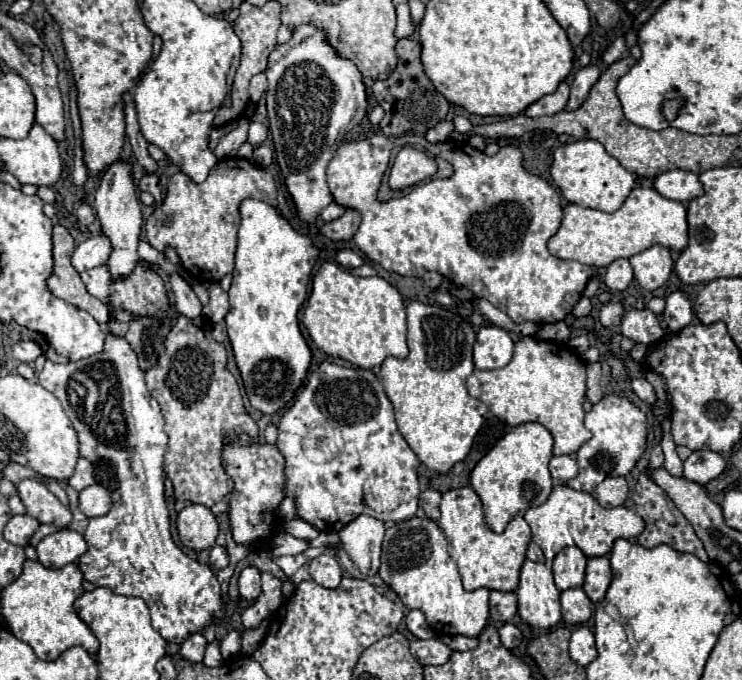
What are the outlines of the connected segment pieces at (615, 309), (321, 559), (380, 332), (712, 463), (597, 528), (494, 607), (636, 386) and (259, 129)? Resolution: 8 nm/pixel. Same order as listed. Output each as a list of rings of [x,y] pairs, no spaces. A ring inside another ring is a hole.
[[[606,303],[600,309],[600,323],[604,327],[616,327],[616,325],[620,325],[622,315],[624,315],[624,309],[620,303]]]
[[[324,553],[324,555],[318,555],[316,559],[310,561],[310,575],[318,585],[334,589],[340,585],[342,569],[340,569],[336,557],[330,557]]]
[[[322,263],[312,279],[312,293],[304,309],[304,325],[314,339],[314,343],[328,355],[342,357],[356,367],[372,369],[380,365],[386,357],[406,359],[406,307],[398,289],[394,289],[382,277],[354,277],[346,269],[340,269],[338,263]]]
[[[694,451],[684,461],[684,477],[690,481],[696,481],[700,485],[706,485],[708,481],[716,479],[726,467],[726,461],[720,453],[714,451]]]
[[[556,485],[548,497],[548,501],[540,507],[530,507],[524,515],[530,525],[532,541],[544,551],[546,563],[550,563],[556,553],[560,553],[567,546],[576,545],[586,557],[600,557],[608,555],[612,549],[614,539],[636,539],[644,531],[644,521],[636,511],[621,505],[604,509],[596,503],[590,493],[570,489],[568,485]],[[566,503],[566,505],[564,505]],[[566,515],[566,519],[564,519]],[[542,517],[542,519],[538,519]]]
[[[490,591],[490,617],[496,623],[506,623],[516,615],[516,595],[504,591]]]
[[[632,379],[630,381],[630,387],[632,391],[638,395],[638,399],[642,403],[646,403],[646,407],[652,407],[656,403],[656,393],[654,393],[654,387],[646,381],[646,379]]]
[[[252,121],[252,123],[250,123],[250,131],[248,131],[248,143],[250,143],[252,147],[258,147],[260,143],[264,143],[266,135],[268,135],[268,129],[266,129],[262,123],[258,123],[258,121]]]

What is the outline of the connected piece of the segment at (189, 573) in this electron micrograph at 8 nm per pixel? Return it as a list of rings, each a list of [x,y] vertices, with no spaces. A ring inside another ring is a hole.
[[[106,335],[104,349],[88,359],[70,361],[66,365],[58,365],[46,361],[44,369],[36,373],[36,381],[54,393],[64,413],[70,417],[78,441],[80,441],[80,457],[94,459],[110,459],[116,467],[120,501],[112,505],[112,509],[102,517],[92,517],[84,539],[88,543],[88,551],[78,559],[78,567],[90,583],[98,587],[110,587],[116,595],[142,597],[152,613],[152,627],[168,641],[182,643],[190,631],[202,631],[212,619],[222,617],[224,603],[220,599],[220,583],[210,567],[190,559],[170,537],[170,517],[164,501],[164,451],[168,445],[168,437],[164,433],[164,417],[160,413],[158,401],[150,395],[144,383],[144,373],[138,367],[138,357],[130,351],[130,345],[124,337]]]

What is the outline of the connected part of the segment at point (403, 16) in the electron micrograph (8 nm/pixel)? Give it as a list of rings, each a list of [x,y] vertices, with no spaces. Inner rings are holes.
[[[406,3],[396,5],[396,15],[398,15],[398,25],[396,25],[394,35],[396,35],[396,37],[408,37],[408,35],[414,31],[414,25],[412,25],[412,19],[410,19],[410,9],[408,9],[408,5],[406,5]]]

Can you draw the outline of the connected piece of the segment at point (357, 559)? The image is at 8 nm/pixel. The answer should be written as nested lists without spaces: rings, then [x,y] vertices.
[[[358,515],[344,529],[338,531],[344,551],[364,575],[376,575],[380,567],[380,547],[384,537],[384,523],[370,515]]]

